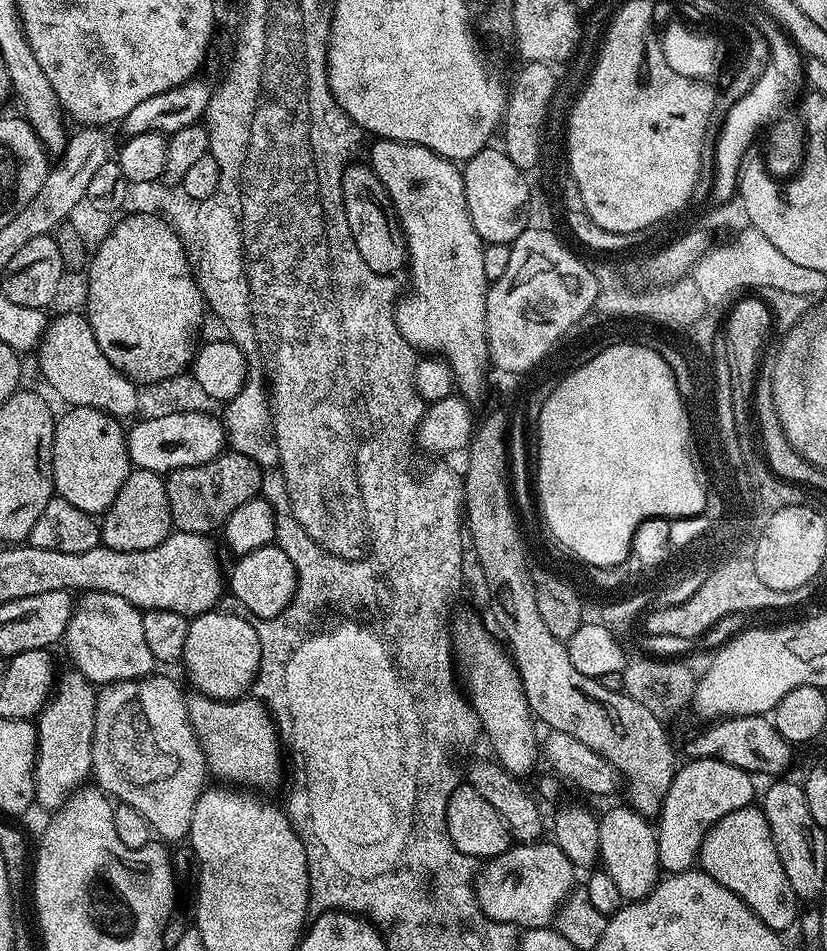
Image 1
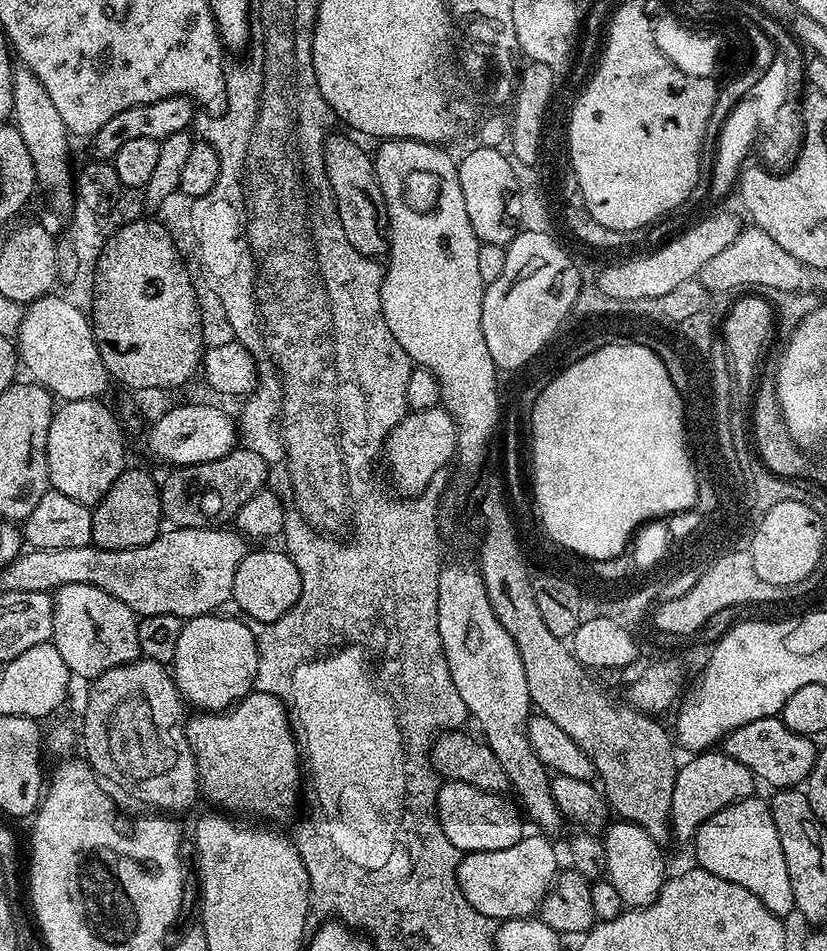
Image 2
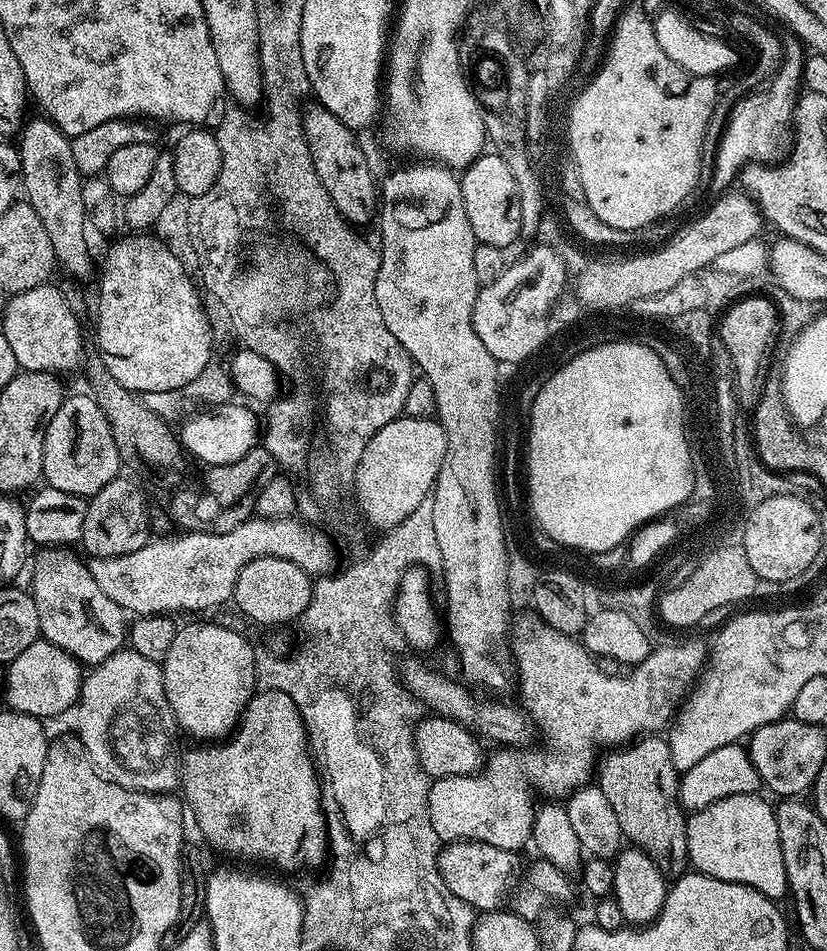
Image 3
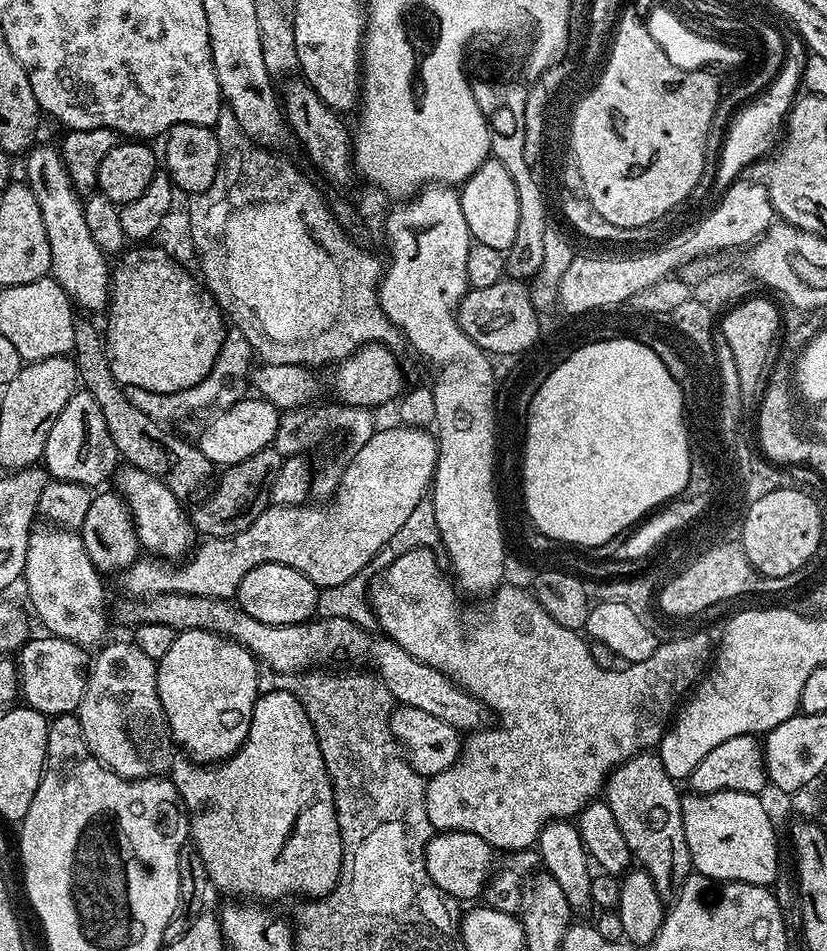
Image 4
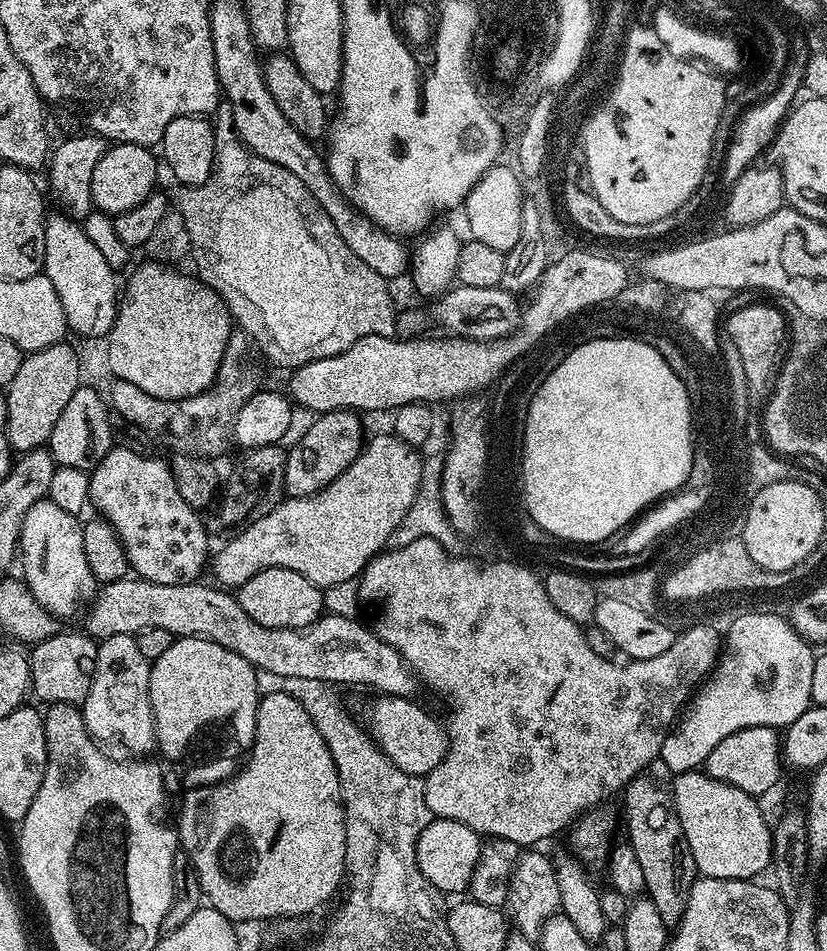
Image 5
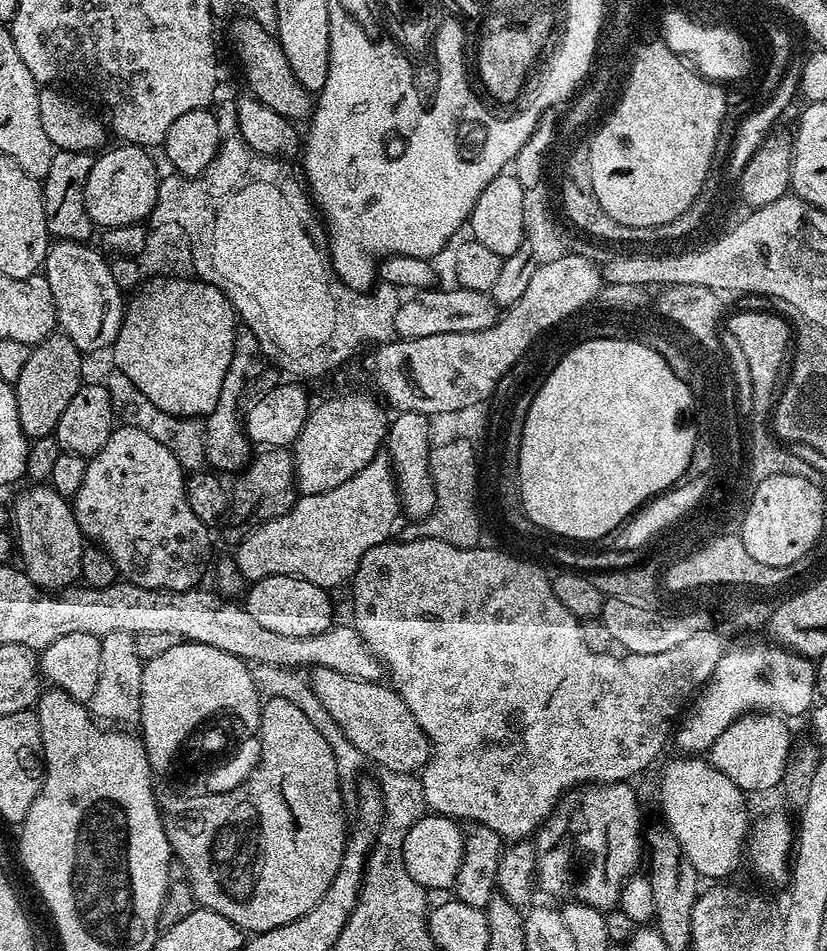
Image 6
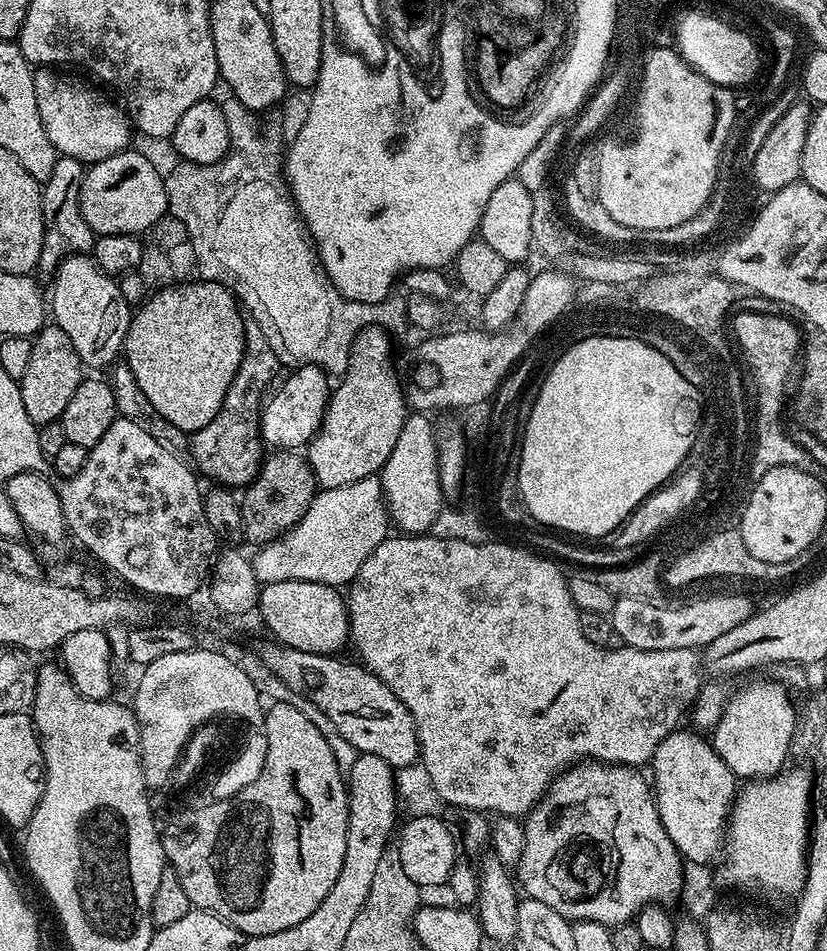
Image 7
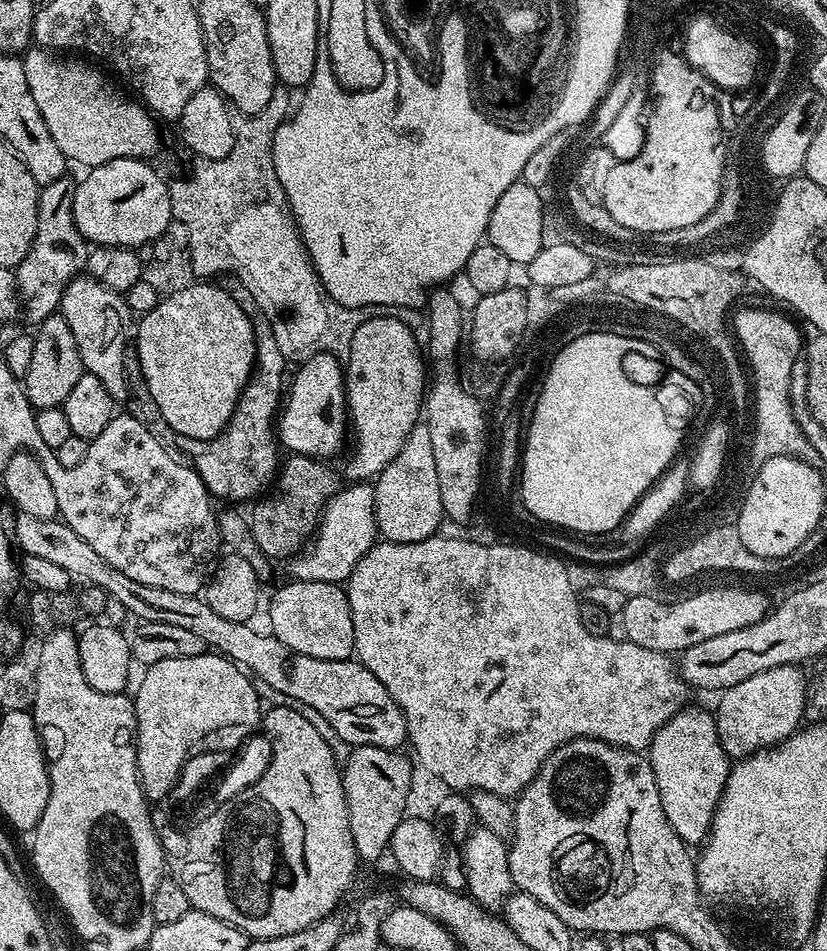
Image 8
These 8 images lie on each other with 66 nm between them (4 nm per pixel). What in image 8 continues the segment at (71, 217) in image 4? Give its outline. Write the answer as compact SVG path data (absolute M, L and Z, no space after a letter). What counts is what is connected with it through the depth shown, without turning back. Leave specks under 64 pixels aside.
M81 274L66 286L58 309L58 314L66 318L66 326L70 326L74 334L74 342L78 342L78 354L82 358L84 371L94 374L94 378L106 386L116 402L126 399L130 389L130 380L123 372L122 358L130 348L134 316L132 320L132 312L124 299L121 293L99 284L87 274Z

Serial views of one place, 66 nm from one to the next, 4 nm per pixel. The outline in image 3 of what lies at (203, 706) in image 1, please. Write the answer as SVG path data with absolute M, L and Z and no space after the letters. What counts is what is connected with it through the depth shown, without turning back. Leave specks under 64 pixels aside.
M273 688L257 691L245 706L230 738L201 744L204 744L201 748L192 748L181 755L178 788L191 815L192 812L196 815L196 824L210 847L269 860L280 868L296 868L299 864L316 864L325 859L328 828L324 824L324 807L320 805L320 776L308 746L304 719L290 694Z

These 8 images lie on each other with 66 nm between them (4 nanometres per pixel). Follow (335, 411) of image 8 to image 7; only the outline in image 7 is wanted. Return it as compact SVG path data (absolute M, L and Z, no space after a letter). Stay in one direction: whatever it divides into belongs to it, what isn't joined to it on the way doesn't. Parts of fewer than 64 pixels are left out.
M302 364L289 372L292 373L284 381L279 381L280 389L278 384L260 409L260 439L272 450L303 449L323 425L324 411L328 408L330 383L328 384L329 373L325 369L317 364Z

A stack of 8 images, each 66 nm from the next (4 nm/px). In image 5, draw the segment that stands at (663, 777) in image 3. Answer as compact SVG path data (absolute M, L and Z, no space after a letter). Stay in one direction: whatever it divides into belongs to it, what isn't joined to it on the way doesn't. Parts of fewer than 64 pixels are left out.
M641 774L624 787L622 828L628 831L626 843L633 848L634 855L642 866L647 899L654 902L658 918L662 918L665 926L675 926L684 917L688 895L698 873L688 843L684 840L684 831L676 817L676 810L672 807L671 795L665 789L663 792L654 781L647 780L646 777L647 775Z

